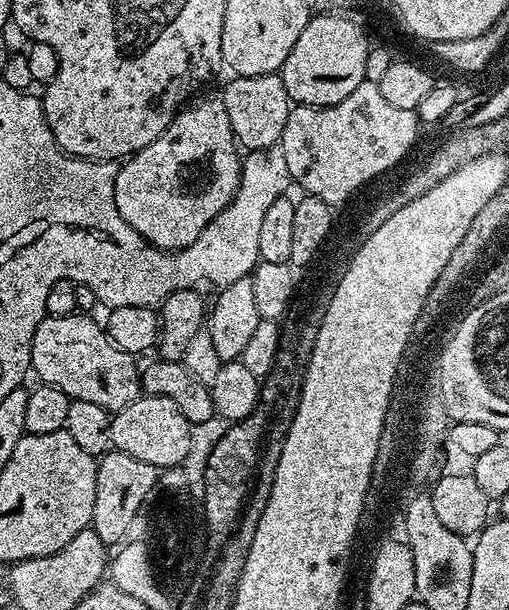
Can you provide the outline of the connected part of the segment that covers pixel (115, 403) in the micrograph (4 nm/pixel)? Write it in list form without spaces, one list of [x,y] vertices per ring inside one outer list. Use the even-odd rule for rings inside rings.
[[[74,314],[72,316],[46,316],[37,324],[37,329],[31,342],[31,368],[37,372],[37,380],[43,384],[50,384],[63,394],[67,394],[70,400],[82,400],[83,402],[95,402],[95,406],[103,406],[103,410],[115,413],[123,410],[137,397],[142,395],[141,374],[139,364],[136,364],[134,353],[125,352],[118,344],[109,339],[108,331],[101,328],[92,320],[89,314]]]

